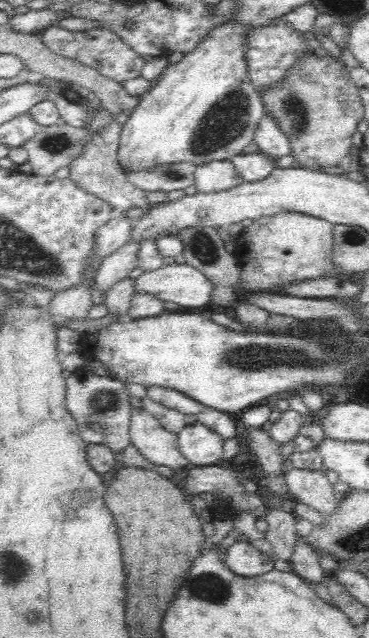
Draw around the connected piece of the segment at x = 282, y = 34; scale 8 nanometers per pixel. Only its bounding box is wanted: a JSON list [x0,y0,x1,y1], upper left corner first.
[245,18,311,95]

